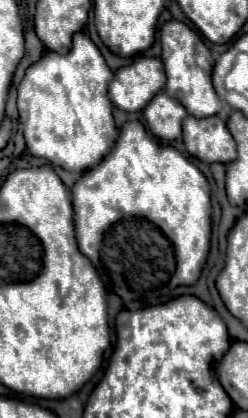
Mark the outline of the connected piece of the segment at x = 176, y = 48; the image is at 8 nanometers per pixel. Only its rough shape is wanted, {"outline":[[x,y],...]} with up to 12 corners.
{"outline":[[186,23],[162,25],[164,91],[194,117],[218,115],[214,57]]}

